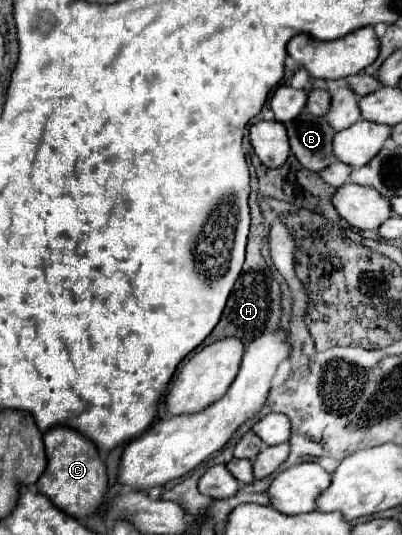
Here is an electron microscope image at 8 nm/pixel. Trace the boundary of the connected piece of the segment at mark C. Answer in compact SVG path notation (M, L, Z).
M54 426L46 430L44 444L46 444L48 466L36 482L38 492L48 496L52 504L56 504L70 516L80 518L92 514L102 504L108 486L106 466L98 454L96 444L70 426Z

